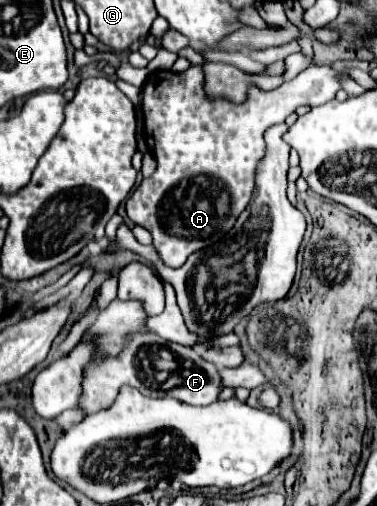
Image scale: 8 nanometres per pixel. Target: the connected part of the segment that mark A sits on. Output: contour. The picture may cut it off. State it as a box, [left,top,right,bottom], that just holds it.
[127,65,345,267]

